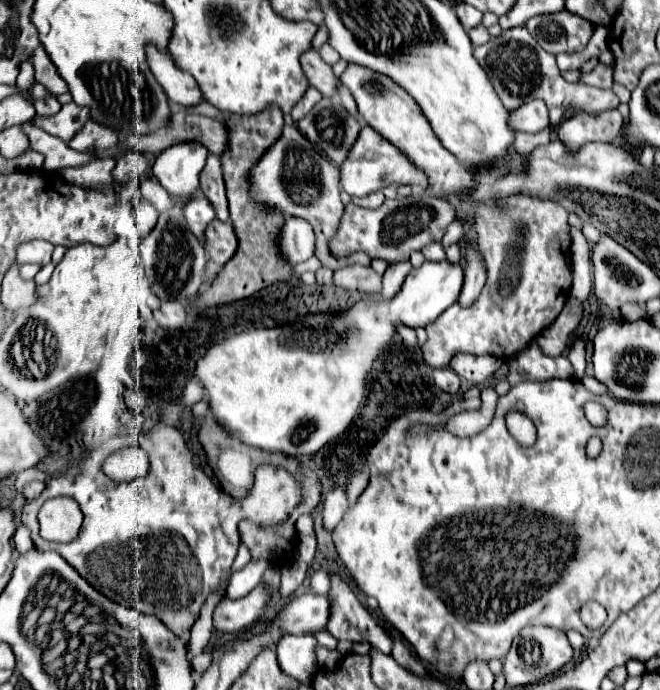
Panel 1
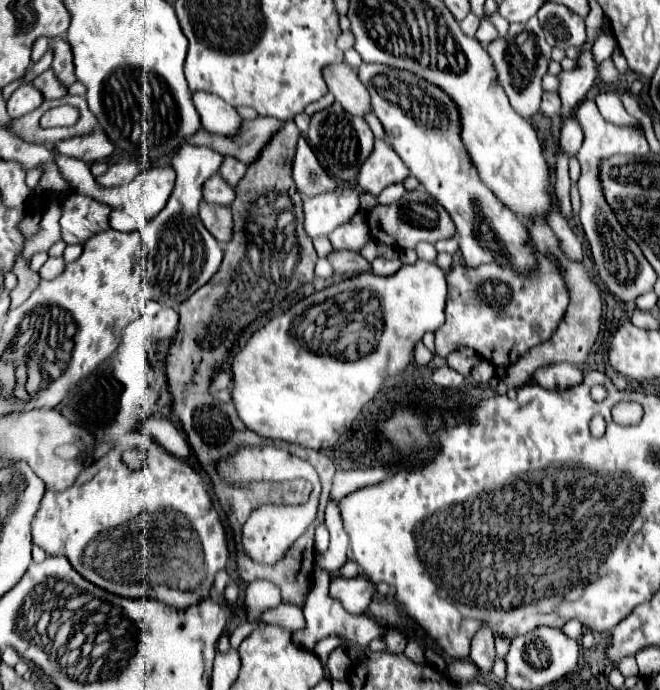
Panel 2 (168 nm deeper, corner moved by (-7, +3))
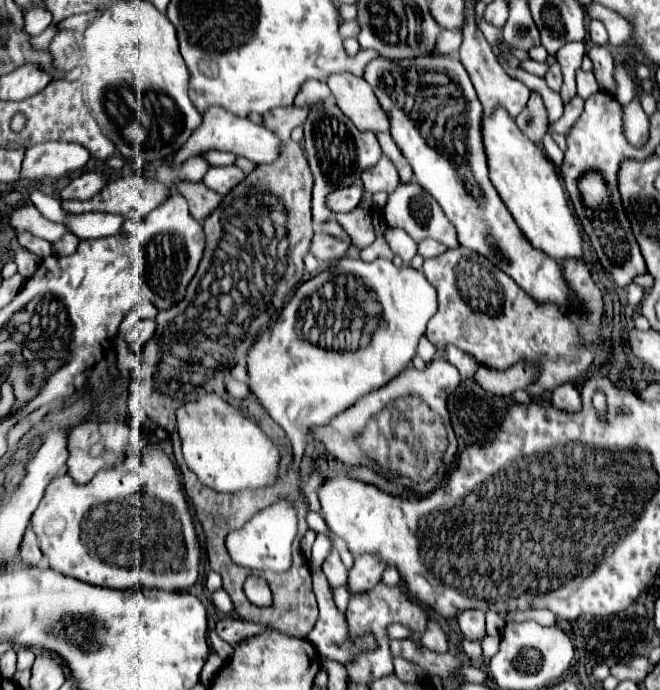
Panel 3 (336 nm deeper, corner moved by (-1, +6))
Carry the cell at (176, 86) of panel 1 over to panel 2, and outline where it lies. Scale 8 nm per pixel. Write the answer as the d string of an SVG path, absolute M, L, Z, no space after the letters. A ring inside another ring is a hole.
M195 92L193 102L195 102L197 112L201 114L203 128L209 134L233 138L241 132L243 118L237 114L237 110L231 104L227 104L219 96L211 96L211 94L205 94L205 92Z

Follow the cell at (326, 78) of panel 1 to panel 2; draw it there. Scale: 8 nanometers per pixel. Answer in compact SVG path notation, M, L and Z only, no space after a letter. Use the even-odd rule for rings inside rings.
M333 64L333 66L327 66L323 74L335 100L349 114L365 116L371 112L371 96L351 66Z

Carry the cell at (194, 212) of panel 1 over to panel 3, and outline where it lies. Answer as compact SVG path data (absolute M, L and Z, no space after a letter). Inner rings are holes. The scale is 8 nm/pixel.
M229 165L229 167L211 167L209 173L205 173L203 183L209 189L217 191L219 195L227 195L243 179L245 179L245 173L239 167Z

